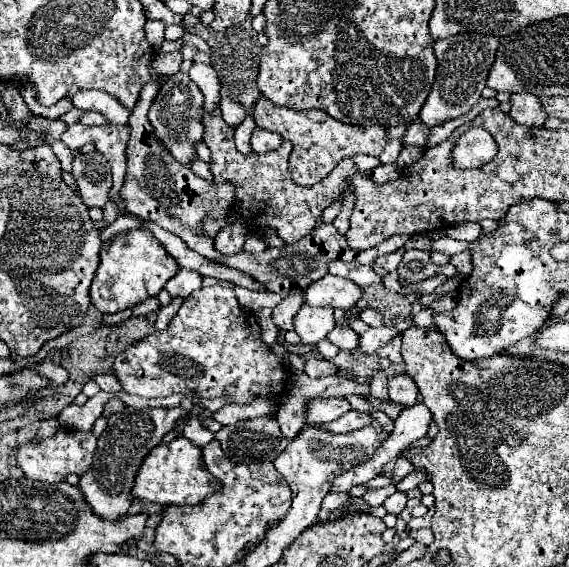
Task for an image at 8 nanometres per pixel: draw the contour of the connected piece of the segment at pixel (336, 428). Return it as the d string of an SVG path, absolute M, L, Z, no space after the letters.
M350 410L348 414L340 416L336 422L330 422L328 426L320 426L322 430L328 430L330 434L348 434L352 430L358 430L358 428L364 428L368 426L372 420L370 414L362 414L362 412L356 412L356 410Z

